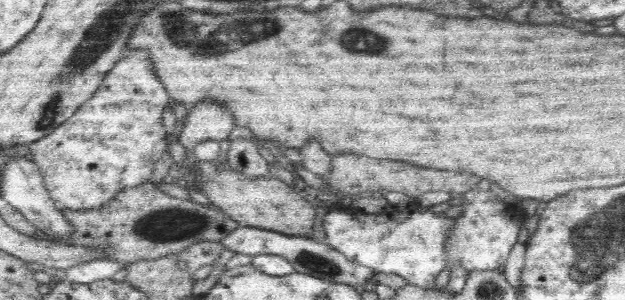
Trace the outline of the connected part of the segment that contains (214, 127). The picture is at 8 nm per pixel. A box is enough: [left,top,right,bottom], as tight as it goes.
[177,101,235,149]

